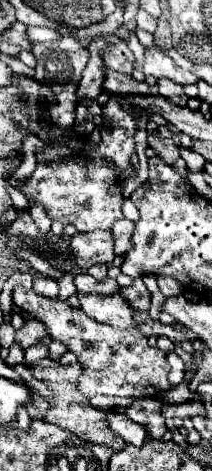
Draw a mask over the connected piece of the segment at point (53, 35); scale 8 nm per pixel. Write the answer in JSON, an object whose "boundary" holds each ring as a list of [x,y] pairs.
{"boundary":[[[28,27],[27,35],[32,41],[51,42],[57,41],[62,37],[58,30],[46,27]]]}

